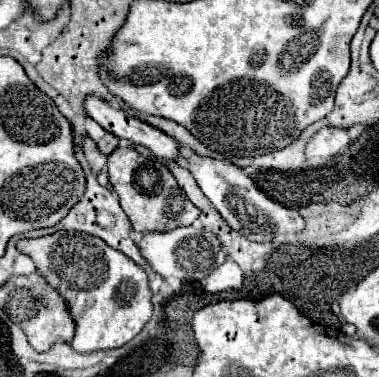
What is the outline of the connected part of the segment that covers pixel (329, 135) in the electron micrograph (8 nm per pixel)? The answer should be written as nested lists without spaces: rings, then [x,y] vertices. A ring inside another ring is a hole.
[[[322,127],[312,141],[306,147],[306,157],[308,159],[318,159],[318,157],[334,157],[342,153],[350,143],[350,135],[346,129],[340,127]]]

